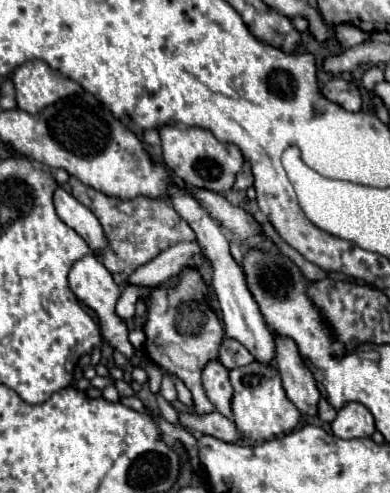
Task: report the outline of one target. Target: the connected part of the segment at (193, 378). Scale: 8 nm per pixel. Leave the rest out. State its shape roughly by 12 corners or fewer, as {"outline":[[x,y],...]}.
{"outline":[[195,268],[155,288],[145,354],[183,380],[197,414],[223,326]]}

